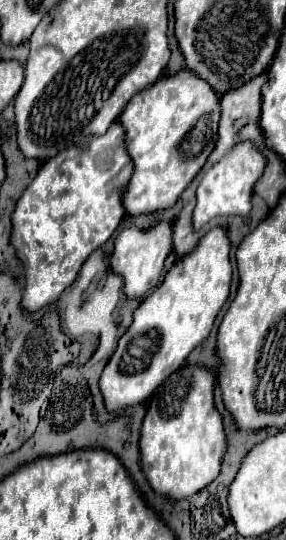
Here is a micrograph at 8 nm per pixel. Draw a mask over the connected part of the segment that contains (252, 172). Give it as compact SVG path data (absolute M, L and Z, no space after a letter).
M240 142L240 146L232 146L224 158L212 166L196 190L196 208L194 208L194 228L202 228L208 220L216 216L246 216L252 208L252 192L258 178L264 174L264 156L256 152L252 142Z

